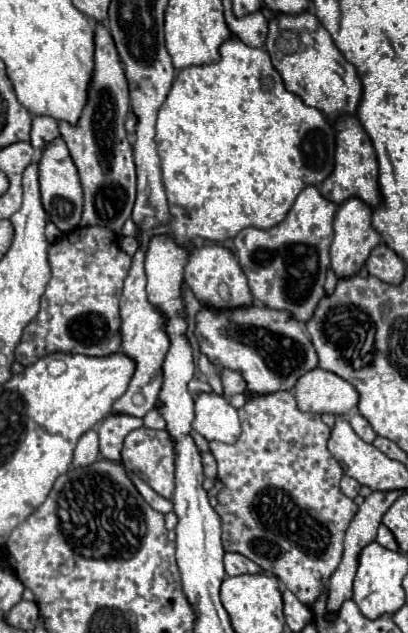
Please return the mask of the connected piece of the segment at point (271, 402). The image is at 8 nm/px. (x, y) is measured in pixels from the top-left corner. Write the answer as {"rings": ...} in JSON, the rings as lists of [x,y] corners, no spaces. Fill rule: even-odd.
{"rings":[[[289,391],[253,397],[239,409],[239,419],[243,433],[237,443],[209,443],[219,467],[217,477],[225,483],[217,495],[219,503],[215,507],[223,523],[223,547],[229,553],[241,553],[251,559],[265,573],[273,573],[303,605],[311,607],[341,563],[345,529],[357,513],[353,499],[345,497],[339,489],[343,469],[327,449],[331,429],[321,421],[319,413],[299,411]]]}

